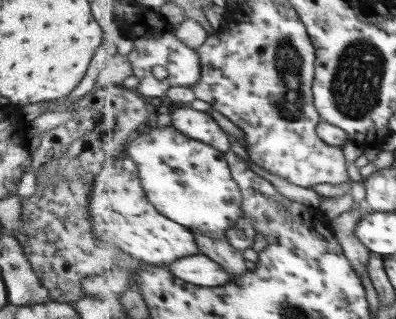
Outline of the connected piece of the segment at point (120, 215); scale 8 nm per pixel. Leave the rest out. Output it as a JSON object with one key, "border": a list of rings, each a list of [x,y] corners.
{"border":[[[131,157],[117,160],[114,165],[107,162],[92,178],[88,213],[92,229],[100,241],[114,241],[124,251],[130,251],[132,257],[152,265],[170,265],[182,257],[196,255],[196,251],[200,253],[196,245],[196,233],[189,227],[164,217],[148,201],[138,164]]]}

